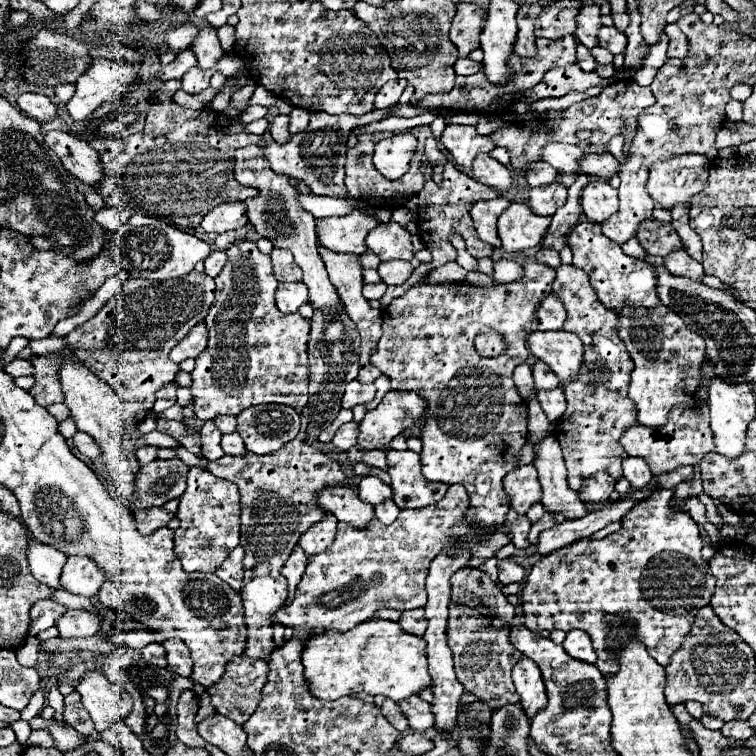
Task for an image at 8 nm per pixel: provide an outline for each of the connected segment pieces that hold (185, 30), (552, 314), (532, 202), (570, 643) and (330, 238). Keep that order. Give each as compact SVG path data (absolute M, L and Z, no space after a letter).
M187 22L181 26L169 28L165 32L165 42L167 42L171 52L181 52L181 50L191 46L191 42L197 38L195 34L199 34L199 28L193 22Z
M549 294L547 300L543 300L543 304L537 310L535 330L561 330L565 318L567 318L567 312L563 304Z
M559 182L531 188L529 192L529 208L539 216L553 216L557 208L561 208L567 200L567 188Z
M583 630L567 632L563 648L569 656L573 656L577 660L583 660L583 662L595 662L597 660L597 652L593 648L593 642Z
M351 212L341 218L319 218L315 220L319 246L331 252L345 252L361 256L367 252L365 236L377 226L379 222L371 216L361 212Z

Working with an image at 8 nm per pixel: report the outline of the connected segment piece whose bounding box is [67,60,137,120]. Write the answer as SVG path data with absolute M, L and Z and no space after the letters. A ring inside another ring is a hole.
M93 60L87 72L77 80L77 90L67 102L71 118L85 120L103 102L119 98L123 92L127 92L135 76L135 66L117 60Z

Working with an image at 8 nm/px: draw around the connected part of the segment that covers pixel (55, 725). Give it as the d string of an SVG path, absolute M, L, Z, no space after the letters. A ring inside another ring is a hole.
M35 716L33 720L29 720L29 726L31 726L33 730L37 730L37 728L47 730L47 732L55 738L55 746L57 746L63 754L67 754L67 752L71 752L71 750L75 750L75 748L81 748L81 746L93 742L91 736L83 736L83 734L75 732L67 722L57 722L55 718L45 720L45 718L41 718L41 716Z

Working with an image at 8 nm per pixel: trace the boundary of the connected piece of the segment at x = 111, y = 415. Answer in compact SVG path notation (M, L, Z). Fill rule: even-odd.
M49 336L39 340L31 340L29 348L37 356L49 356L49 354L59 354L63 356L63 362L59 366L59 380L63 386L65 394L65 404L71 410L71 416L77 424L77 430L87 432L89 436L95 438L95 442L101 446L101 456L105 466L109 468L109 474L113 478L113 484L121 492L125 500L131 500L133 496L133 478L135 472L139 470L139 460L135 458L135 442L131 440L131 434L127 428L123 428L123 402L119 396L109 388L107 382L99 380L81 360L73 356L73 352L67 348L65 336Z

